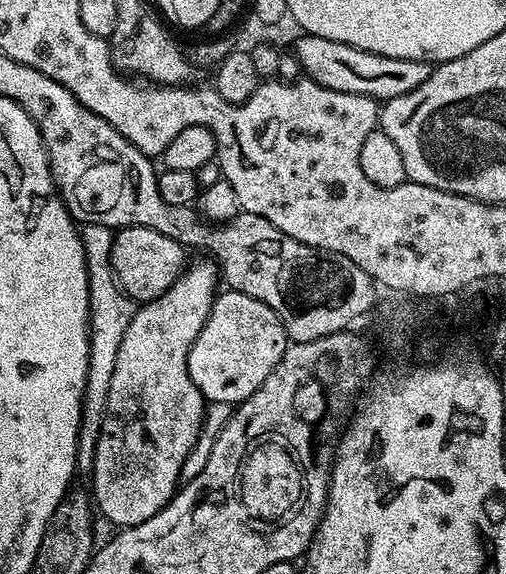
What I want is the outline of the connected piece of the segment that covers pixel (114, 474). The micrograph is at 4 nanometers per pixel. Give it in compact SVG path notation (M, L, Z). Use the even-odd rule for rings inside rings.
M199 270L193 271L192 274L191 271L184 273L183 277L175 282L170 289L165 291L162 296L153 299L152 302L140 305L135 311L129 328L125 328L125 336L121 340L121 348L117 348L117 364L113 368L113 380L109 380L107 415L103 417L103 427L99 433L97 444L93 447L93 453L95 455L93 479L95 478L96 502L94 502L94 505L97 507L97 510L97 505L99 505L100 512L115 525L115 528L136 526L145 520L149 520L149 516L159 513L175 497L177 485L181 480L182 466L185 464L186 458L194 448L195 442L200 435L205 413L205 399L203 394L193 384L193 380L187 372L187 357L189 356L189 348L197 340L197 336L209 316L211 306L215 303L216 297L217 289L215 290L215 282L213 279L203 278L203 274Z

